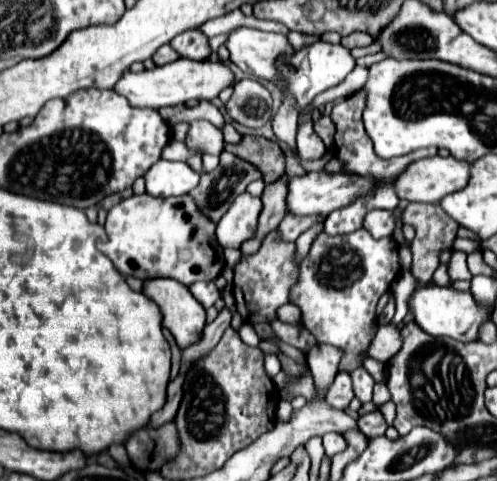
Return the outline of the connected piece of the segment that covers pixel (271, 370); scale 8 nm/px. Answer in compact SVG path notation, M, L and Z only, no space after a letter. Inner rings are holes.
M266 353L266 357L264 357L264 369L266 369L266 373L270 377L274 377L282 369L280 367L280 359L276 355L272 355L272 353Z

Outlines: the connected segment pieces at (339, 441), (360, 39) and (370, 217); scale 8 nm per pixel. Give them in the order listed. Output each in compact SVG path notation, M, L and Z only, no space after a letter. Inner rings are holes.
M326 433L324 437L324 449L326 449L326 455L336 455L338 451L342 451L342 449L346 449L346 441L344 441L344 437L340 435L340 433Z
M352 33L352 35L346 35L342 37L342 45L346 49L354 49L354 47L366 47L372 43L372 37L366 35L366 33Z
M372 209L364 217L364 227L370 231L376 239L392 235L394 229L394 217L392 211L382 211L382 209Z

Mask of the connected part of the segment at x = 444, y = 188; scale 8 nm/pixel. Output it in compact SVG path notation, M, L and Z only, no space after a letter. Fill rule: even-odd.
M448 157L418 159L396 181L400 199L418 203L438 203L444 195L464 189L470 179L470 163Z

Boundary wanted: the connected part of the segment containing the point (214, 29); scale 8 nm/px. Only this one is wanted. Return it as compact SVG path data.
M236 9L236 11L230 11L230 13L226 13L226 15L218 17L218 19L212 19L212 21L208 21L208 23L200 25L198 29L200 29L206 37L214 37L214 35L228 33L228 31L232 31L232 29L236 29L236 27L242 27L242 25L244 25L244 27L254 27L254 29L260 29L260 31L262 31L264 21L260 21L260 19L256 19L256 17L246 17L240 9Z

